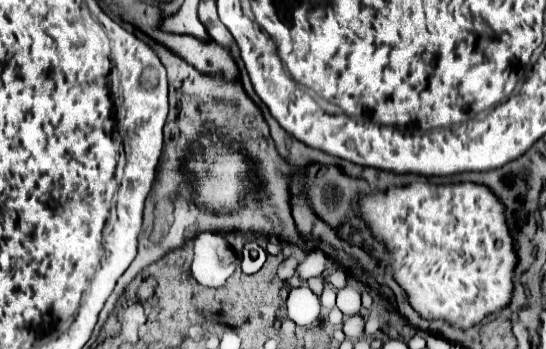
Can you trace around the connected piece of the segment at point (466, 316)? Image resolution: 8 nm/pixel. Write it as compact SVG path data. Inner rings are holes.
M416 182L416 184L408 184L404 188L396 188L396 190L388 190L388 192L374 190L372 196L368 196L368 200L360 200L360 204L356 204L356 212L358 212L358 216L364 216L364 220L368 220L368 228L372 228L372 236L376 236L376 240L380 240L380 244L384 244L388 248L388 252L392 254L392 276L402 286L402 290L408 294L410 306L424 320L444 320L456 330L466 330L466 328L480 324L488 314L500 312L510 304L512 268L516 268L516 246L512 244L512 234L508 232L508 224L504 220L504 204L500 204L500 200L496 200L496 196L492 196L490 188L486 188L482 184L472 184L472 182L464 182L464 184L422 184L422 182Z

